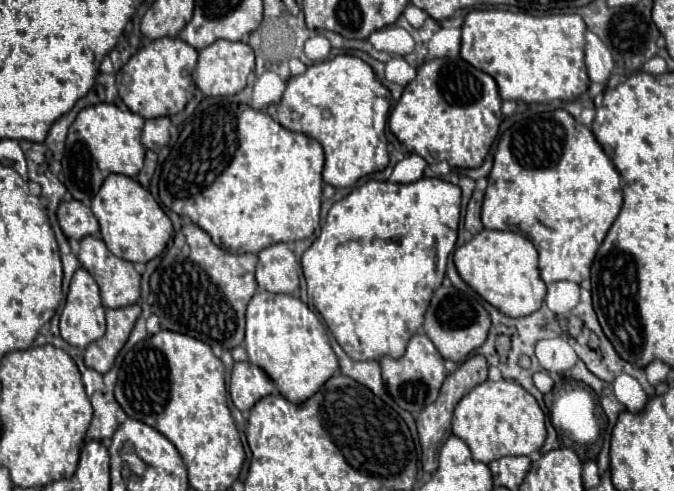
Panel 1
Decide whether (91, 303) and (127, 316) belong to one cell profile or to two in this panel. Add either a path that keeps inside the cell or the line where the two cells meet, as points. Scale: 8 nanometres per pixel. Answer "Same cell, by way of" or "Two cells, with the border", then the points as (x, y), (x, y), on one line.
Two cells, with the border (83, 351), (86, 350), (86, 348), (91, 343), (98, 341), (105, 334), (105, 308)

